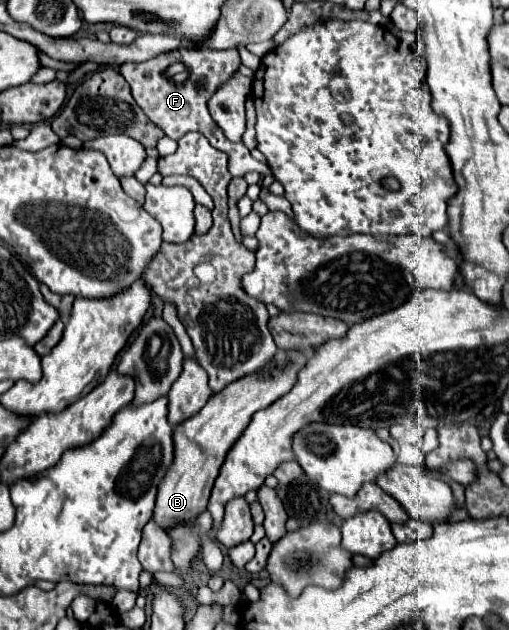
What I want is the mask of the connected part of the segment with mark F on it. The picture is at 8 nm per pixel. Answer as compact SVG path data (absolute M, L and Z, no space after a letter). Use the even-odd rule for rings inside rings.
M175 49L173 53L163 53L161 57L155 57L153 61L143 63L123 63L119 67L119 73L125 77L125 81L131 87L131 95L137 101L137 105L145 111L145 115L159 125L167 137L173 137L175 141L181 139L189 131L203 133L209 143L229 155L229 173L233 177L243 177L245 173L257 171L261 175L271 173L271 169L257 159L243 143L229 141L217 123L213 121L207 101L209 97L233 77L233 73L239 69L241 59L237 49L225 49L225 53L217 53L217 49Z

